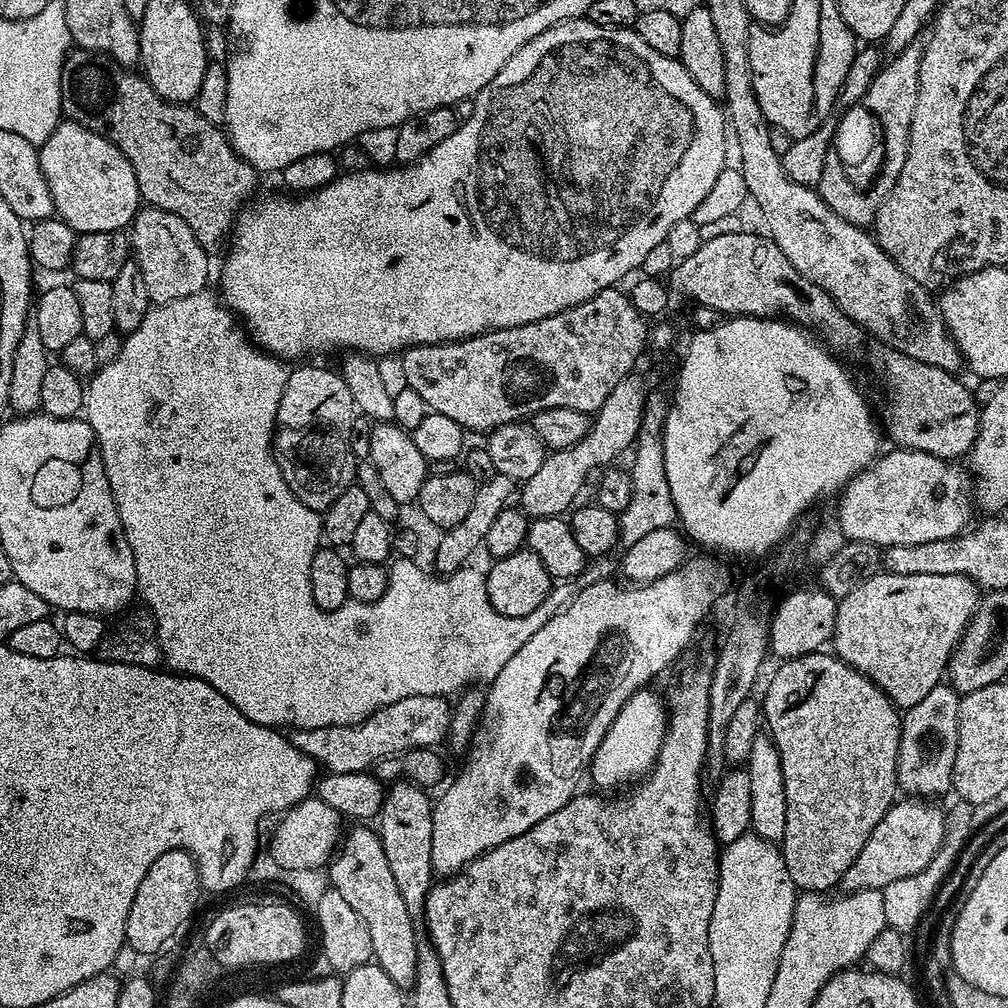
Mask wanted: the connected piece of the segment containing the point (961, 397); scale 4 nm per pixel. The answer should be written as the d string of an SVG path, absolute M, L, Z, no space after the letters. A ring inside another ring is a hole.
M879 342L869 346L868 364L873 374L880 376L880 388L885 392L882 424L893 445L922 450L953 462L967 457L980 433L981 405L959 375L918 362L918 358L910 358Z

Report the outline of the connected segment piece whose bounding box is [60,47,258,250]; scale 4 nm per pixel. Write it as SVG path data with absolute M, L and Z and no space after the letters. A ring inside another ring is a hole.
M73 47L64 58L60 79L60 111L67 119L105 136L130 162L134 178L138 178L141 201L158 210L170 211L182 218L197 236L204 249L213 250L225 243L241 208L253 199L258 173L232 149L223 127L206 122L194 106L170 104L148 85L143 75L131 76L129 69L117 60Z

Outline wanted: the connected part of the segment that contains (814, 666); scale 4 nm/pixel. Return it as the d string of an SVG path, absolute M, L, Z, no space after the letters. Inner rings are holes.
M828 650L785 659L777 666L776 673L769 678L768 689L765 690L764 696L762 695L762 720L766 725L767 735L771 736L778 750L778 756L782 758L782 782L786 782L786 834L782 841L782 851L786 870L790 870L790 878L801 893L824 894L829 891L827 888L835 889L840 883L842 874L846 874L846 869L854 862L854 858L858 858L858 854L862 854L862 846L866 846L866 838L870 838L874 826L878 826L878 822L884 817L886 810L890 810L896 803L901 719L901 709L892 703L892 699L873 680L866 674L854 670L854 666L842 662L839 656Z

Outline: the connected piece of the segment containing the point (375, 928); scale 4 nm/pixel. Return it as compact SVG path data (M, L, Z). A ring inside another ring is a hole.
M354 826L343 833L342 839L327 865L326 873L329 885L336 889L342 897L346 898L347 904L358 914L358 918L366 926L370 934L370 945L373 946L372 955L374 962L386 974L390 974L397 986L402 990L413 987L415 982L415 934L414 926L411 925L409 913L406 911L406 902L402 902L402 894L398 894L398 885L394 882L394 873L390 871L390 862L386 862L386 850L382 850L382 842L375 831L368 826Z

